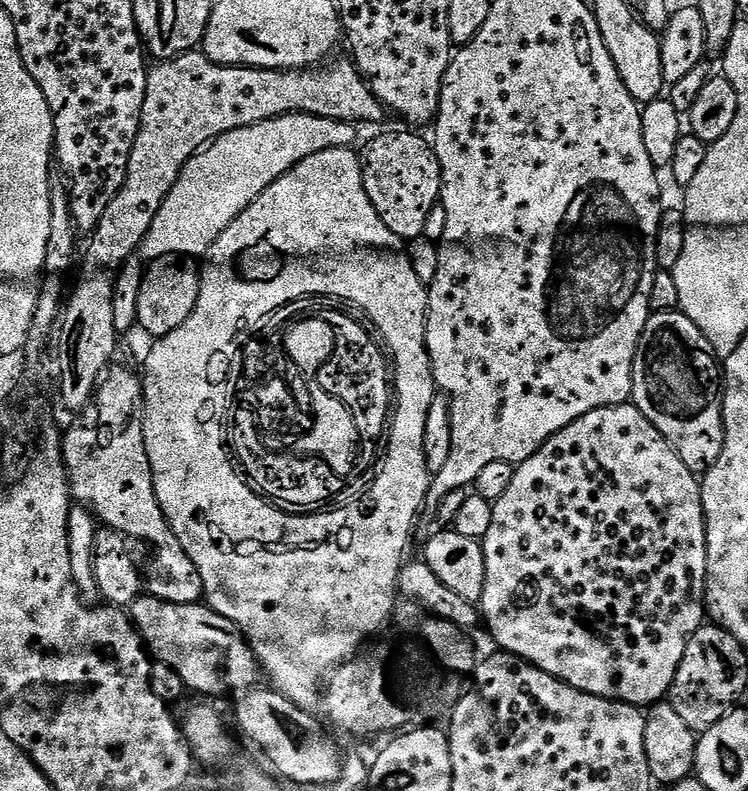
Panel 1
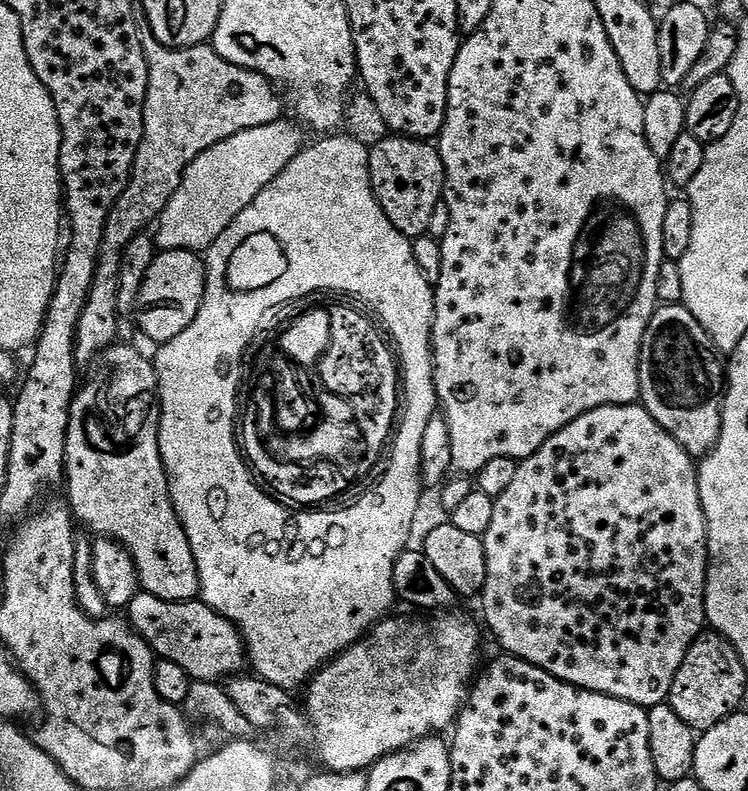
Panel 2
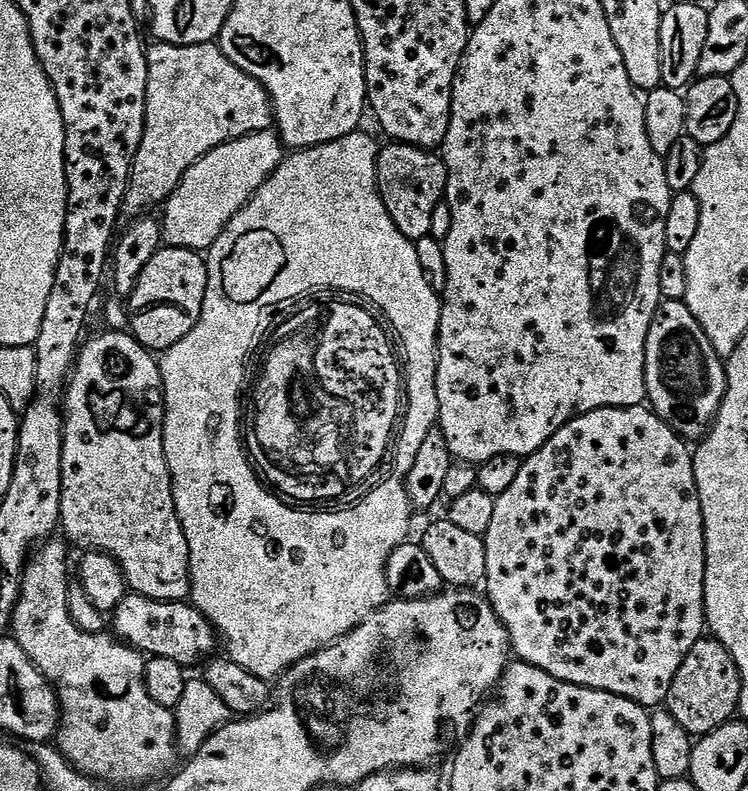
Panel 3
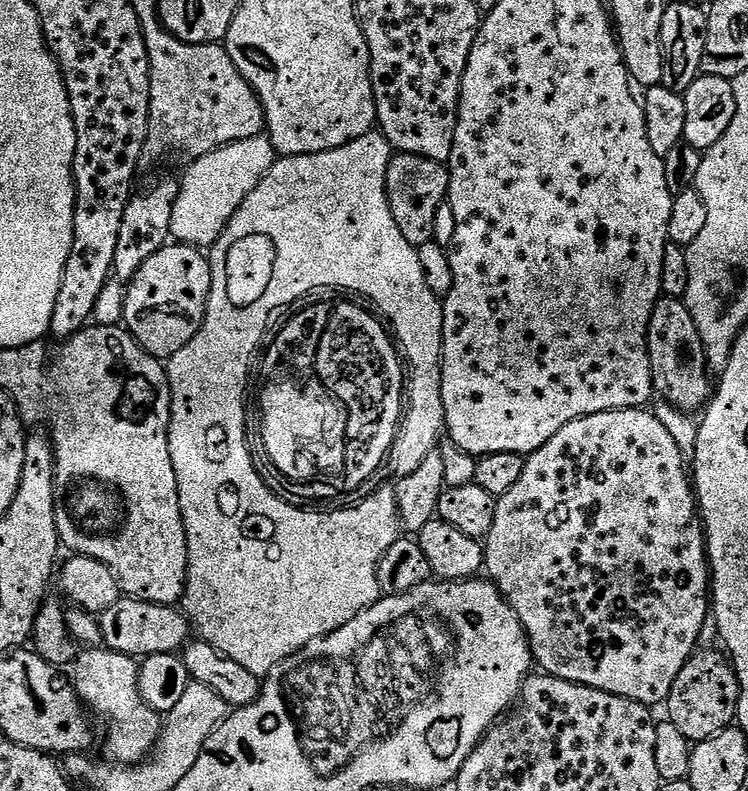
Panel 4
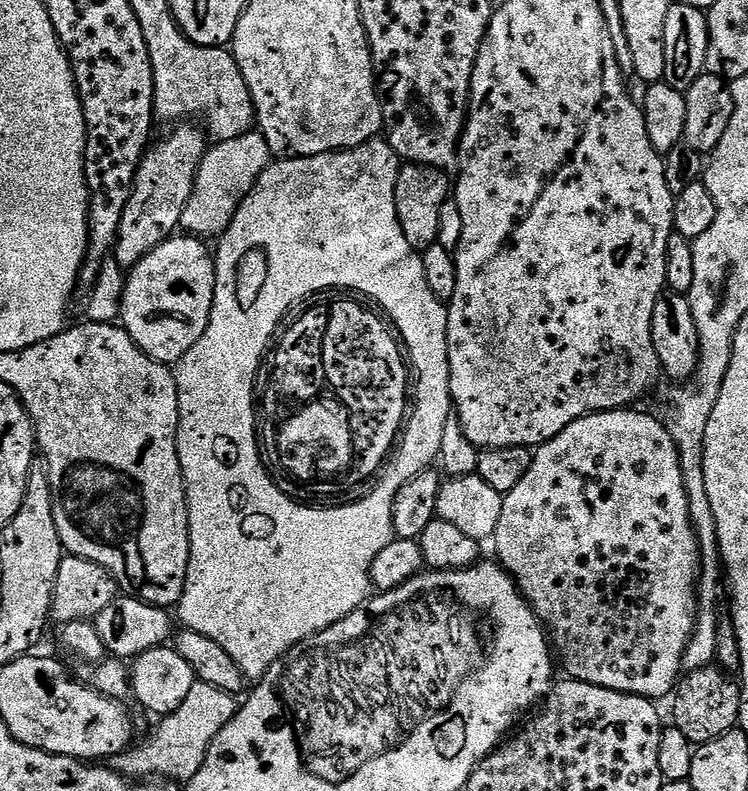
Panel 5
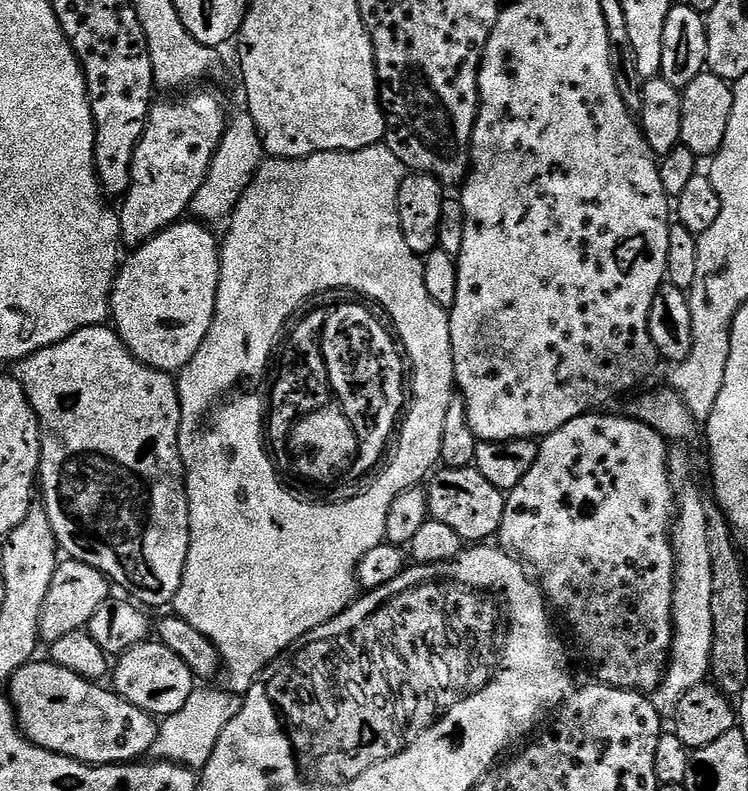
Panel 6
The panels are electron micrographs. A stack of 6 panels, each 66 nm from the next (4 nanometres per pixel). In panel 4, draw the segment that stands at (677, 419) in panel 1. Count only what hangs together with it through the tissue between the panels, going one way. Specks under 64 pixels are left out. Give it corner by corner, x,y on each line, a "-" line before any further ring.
683,299
657,300
648,327
648,353
652,383
663,403
672,405
680,412
696,414
712,399
714,380
708,371
706,350
702,346
698,326
694,326
694,318
690,318
690,310

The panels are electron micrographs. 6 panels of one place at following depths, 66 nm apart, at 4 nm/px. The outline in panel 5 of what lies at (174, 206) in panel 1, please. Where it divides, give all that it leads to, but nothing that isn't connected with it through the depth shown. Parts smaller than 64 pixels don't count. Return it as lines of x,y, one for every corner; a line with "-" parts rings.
259,130
247,132
233,140
213,143
205,151
202,162
198,166
194,190
190,194
190,202
186,202
182,221
183,231
197,238
223,236
234,214
242,206
246,194
250,194
250,190
256,185
256,180
267,170
269,164
273,163
273,160
270,146

